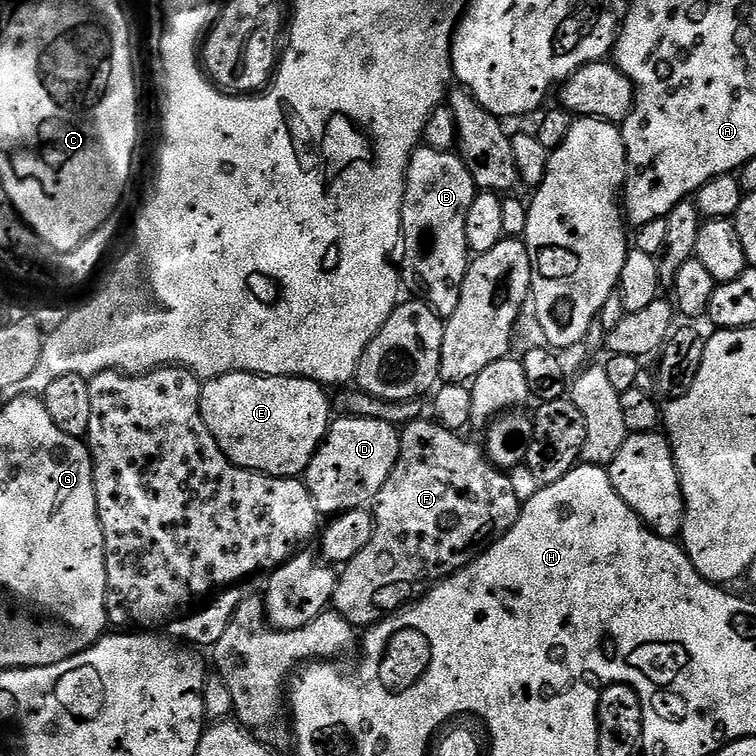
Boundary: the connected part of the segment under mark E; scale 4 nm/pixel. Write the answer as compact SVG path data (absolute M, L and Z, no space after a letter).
M231 372L203 381L200 409L210 434L214 434L214 442L218 442L230 463L267 476L300 478L307 473L334 419L333 401L328 401L324 392L327 392L325 385L304 380L301 376L260 376L257 372Z

